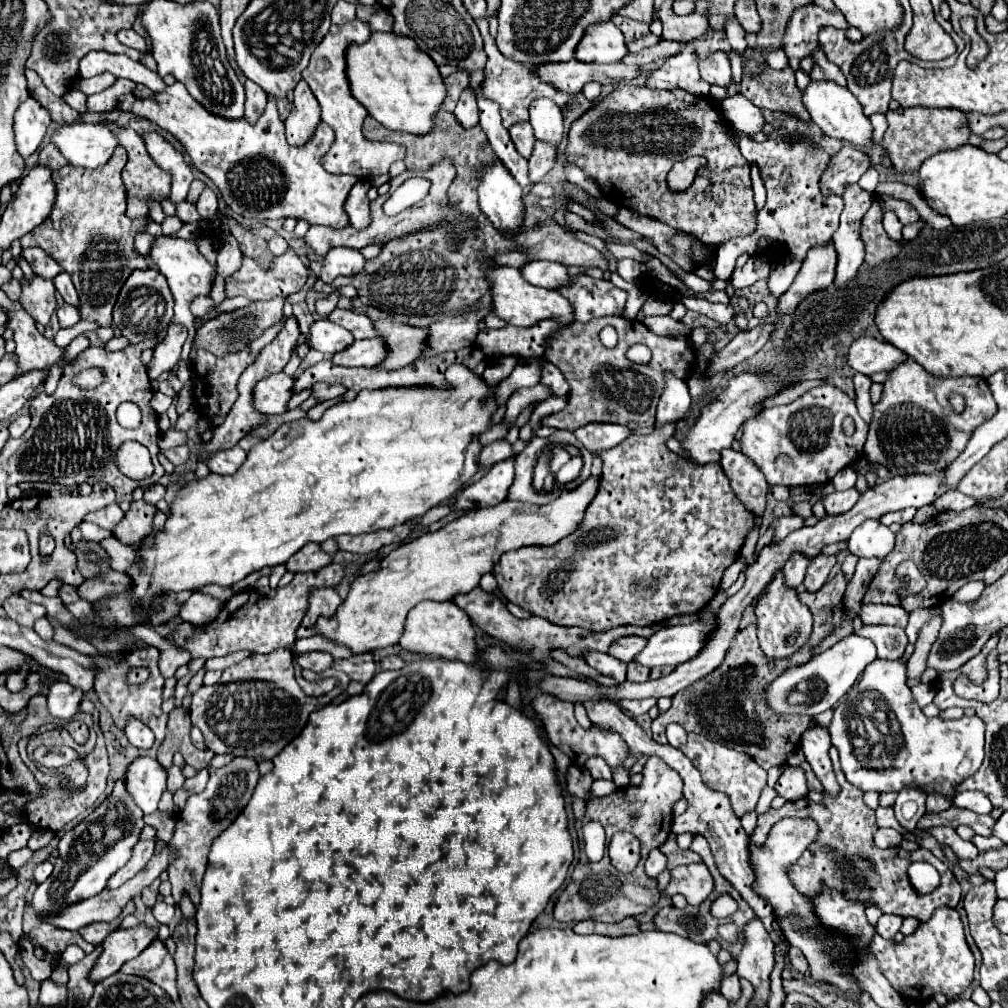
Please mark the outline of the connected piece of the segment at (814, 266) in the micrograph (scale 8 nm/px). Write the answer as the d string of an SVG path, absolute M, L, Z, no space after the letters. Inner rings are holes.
M828 243L826 247L810 249L794 283L778 301L778 307L776 307L778 319L782 319L782 315L790 315L796 303L806 299L806 295L812 295L814 291L822 291L830 287L834 281L834 269L836 269L836 255L834 255L832 243Z

